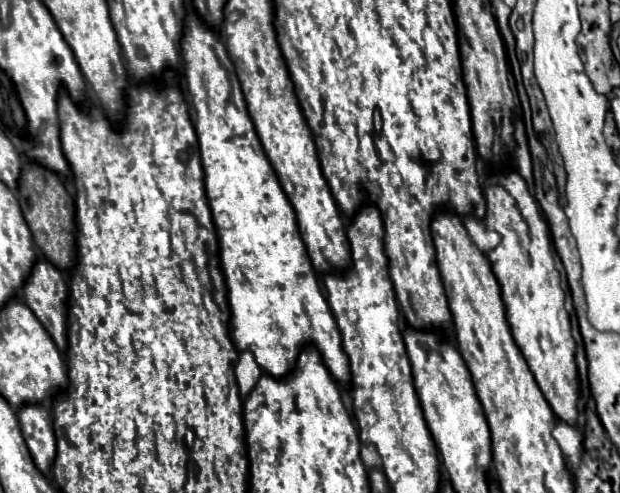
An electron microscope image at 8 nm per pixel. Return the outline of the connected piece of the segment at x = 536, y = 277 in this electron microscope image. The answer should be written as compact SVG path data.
M503 171L497 175L493 173L489 179L485 179L485 199L487 199L485 225L501 235L501 243L491 253L487 253L487 259L501 285L501 295L503 295L505 309L507 309L507 321L511 325L515 343L519 345L525 361L529 363L529 369L533 371L535 381L539 383L539 389L549 401L553 413L567 425L579 427L579 405L577 403L579 403L581 383L579 383L579 371L577 371L577 361L575 361L577 343L571 335L571 321L565 309L565 293L559 283L561 275L555 267L553 253L549 247L547 223L539 217L539 205L529 195L527 185L517 171Z

